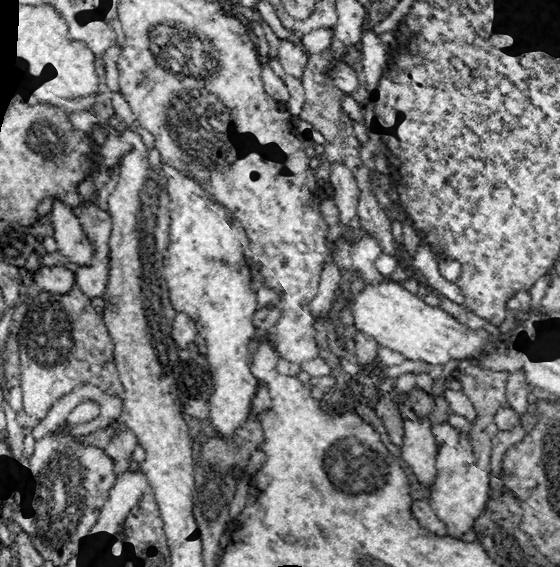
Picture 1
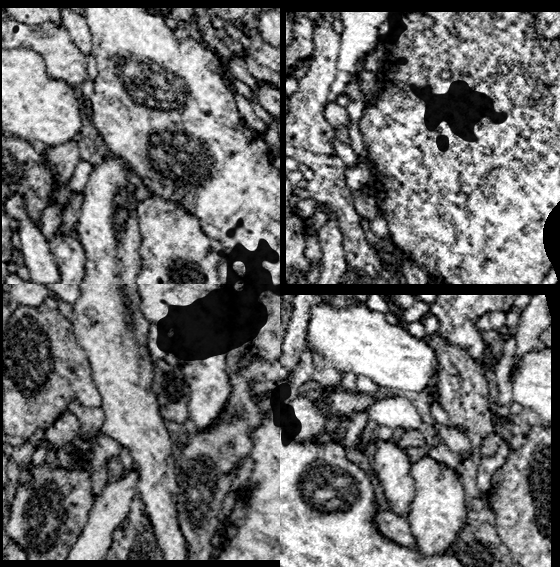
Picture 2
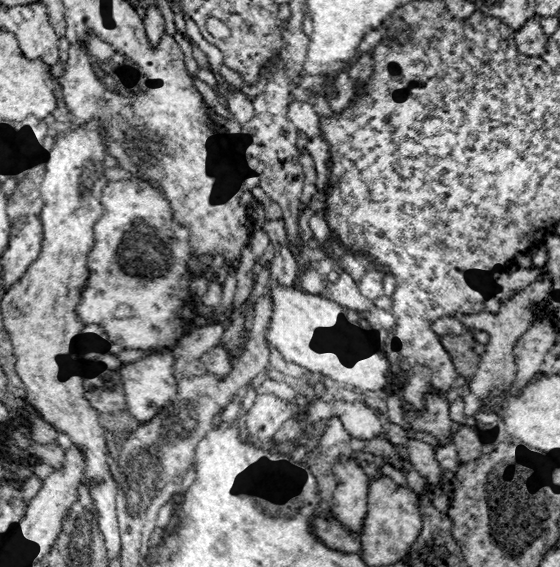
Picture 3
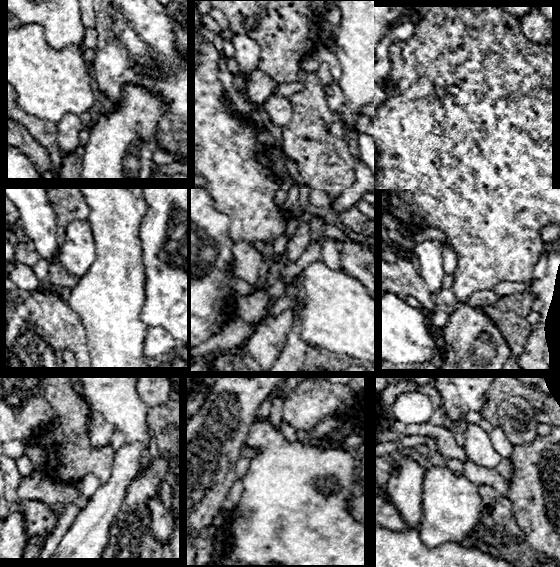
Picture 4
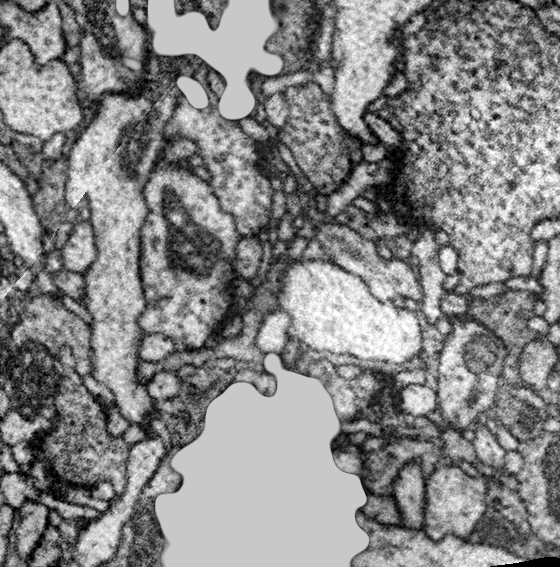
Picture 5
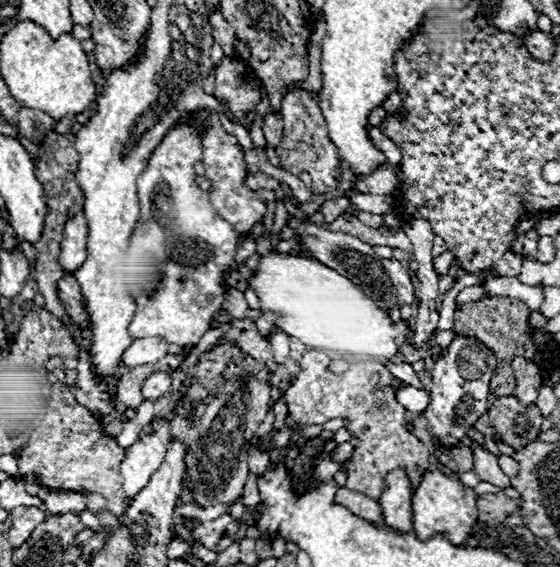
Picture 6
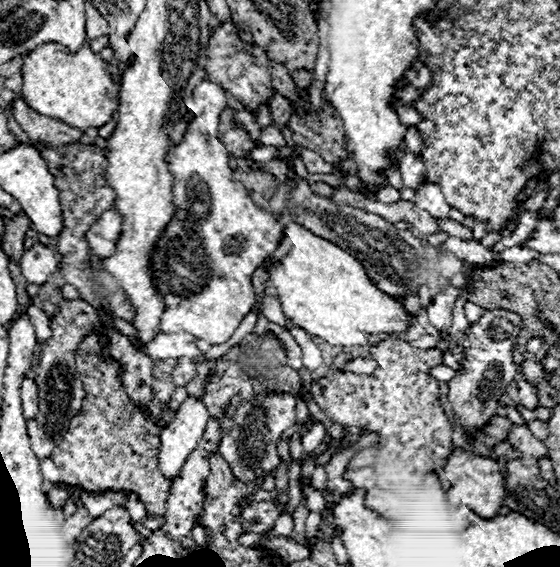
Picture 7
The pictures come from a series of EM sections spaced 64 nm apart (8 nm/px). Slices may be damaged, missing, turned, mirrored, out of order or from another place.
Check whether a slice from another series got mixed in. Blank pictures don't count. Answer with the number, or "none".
none

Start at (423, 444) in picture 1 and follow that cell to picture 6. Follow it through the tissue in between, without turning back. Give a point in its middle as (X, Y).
(397, 515)

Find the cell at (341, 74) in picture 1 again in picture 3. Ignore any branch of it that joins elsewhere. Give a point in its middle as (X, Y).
(304, 117)

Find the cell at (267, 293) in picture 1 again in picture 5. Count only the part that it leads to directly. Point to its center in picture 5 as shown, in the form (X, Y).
(249, 250)

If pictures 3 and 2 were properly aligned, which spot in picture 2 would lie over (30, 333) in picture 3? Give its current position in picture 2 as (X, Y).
(101, 339)

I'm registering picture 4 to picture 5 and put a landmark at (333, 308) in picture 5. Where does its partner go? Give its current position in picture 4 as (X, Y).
(331, 309)

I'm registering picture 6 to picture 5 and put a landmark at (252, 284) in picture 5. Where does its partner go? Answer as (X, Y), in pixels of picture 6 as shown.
(249, 283)

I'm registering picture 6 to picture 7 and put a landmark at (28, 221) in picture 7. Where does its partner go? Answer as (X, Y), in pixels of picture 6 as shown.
(7, 215)

